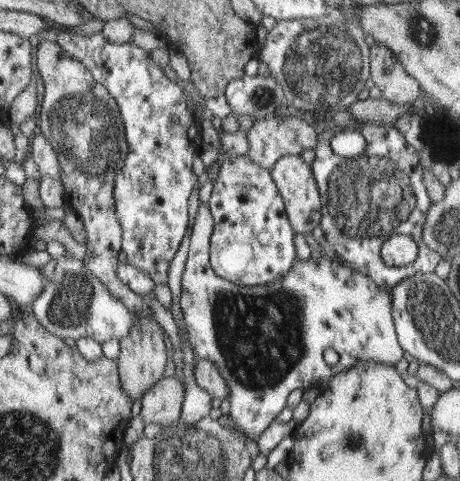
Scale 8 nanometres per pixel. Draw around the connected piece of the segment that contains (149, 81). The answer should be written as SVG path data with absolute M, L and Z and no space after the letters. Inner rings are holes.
M52 28L52 34L56 43L62 44L75 58L80 58L84 67L91 71L92 78L105 87L107 93L118 103L127 144L127 153L115 171L113 183L116 214L123 226L122 252L126 254L126 263L146 273L154 285L164 284L168 266L188 228L188 196L198 184L196 174L192 174L192 160L196 156L196 150L190 146L186 134L192 120L186 110L185 92L174 84L174 80L170 82L166 76L162 76L162 69L152 63L150 58L144 60L144 50L140 50L132 42L115 45L104 38L101 32L88 36L70 36L67 30Z

